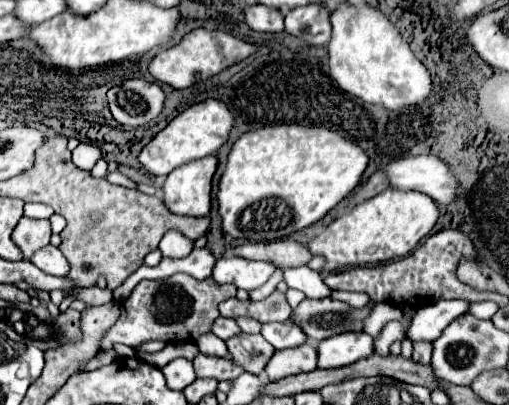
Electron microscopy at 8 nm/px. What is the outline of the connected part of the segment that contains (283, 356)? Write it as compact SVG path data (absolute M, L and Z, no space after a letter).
M307 343L295 349L275 351L275 355L265 367L265 375L269 381L279 381L289 375L299 375L311 369L317 369L317 351L313 345Z

